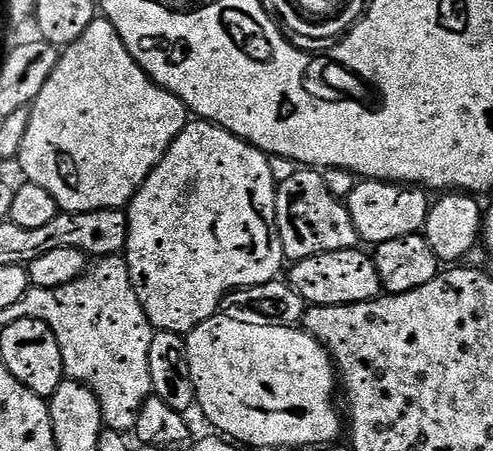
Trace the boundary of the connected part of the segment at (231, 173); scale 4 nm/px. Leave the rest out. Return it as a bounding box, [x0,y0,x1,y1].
[125,120,285,336]

